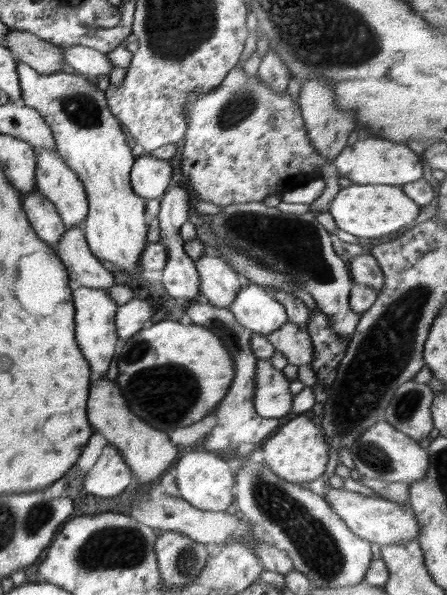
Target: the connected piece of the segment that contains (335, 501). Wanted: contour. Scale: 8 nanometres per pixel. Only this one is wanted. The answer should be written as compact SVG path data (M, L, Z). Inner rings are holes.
M330 488L324 496L325 501L331 509L344 522L348 528L363 540L376 543L381 547L392 546L392 544L408 544L408 542L418 542L420 527L416 520L414 511L408 503L392 502L380 497L365 496L343 488Z

